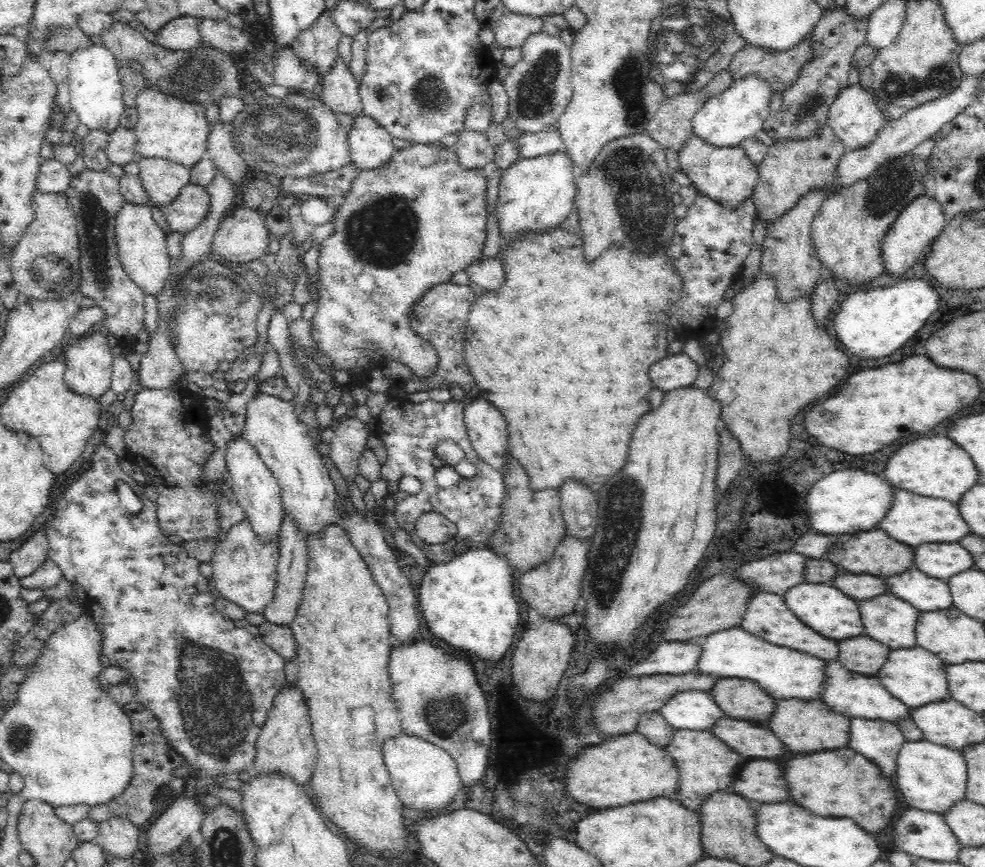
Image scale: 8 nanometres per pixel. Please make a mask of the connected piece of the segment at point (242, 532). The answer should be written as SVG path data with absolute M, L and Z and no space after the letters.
M246 518L234 524L226 533L225 539L220 541L214 549L210 566L213 573L210 577L213 591L218 593L218 596L231 600L234 604L244 608L247 613L263 613L264 607L272 602L274 598L274 590L277 583L277 566L279 563L279 541L262 540L252 528L250 521Z

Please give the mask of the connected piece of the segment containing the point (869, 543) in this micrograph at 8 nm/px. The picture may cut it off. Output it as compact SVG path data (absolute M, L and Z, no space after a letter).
M878 528L836 538L836 542L830 546L826 558L846 572L872 574L872 576L892 576L896 572L904 572L914 566L912 548L892 540L884 530L878 530Z

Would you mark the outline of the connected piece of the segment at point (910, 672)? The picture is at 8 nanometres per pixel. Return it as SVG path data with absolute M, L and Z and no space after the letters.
M916 645L914 648L898 648L888 652L886 662L878 670L875 676L892 696L904 703L909 709L920 708L932 701L940 701L948 698L948 681L943 663L932 652Z

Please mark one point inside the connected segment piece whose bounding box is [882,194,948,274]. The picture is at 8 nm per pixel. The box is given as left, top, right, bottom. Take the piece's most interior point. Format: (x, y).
(918, 225)

